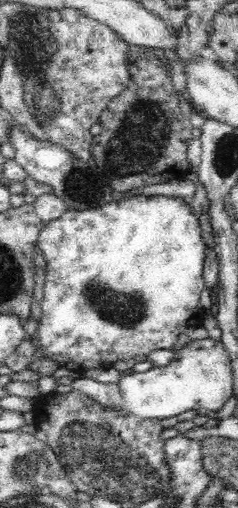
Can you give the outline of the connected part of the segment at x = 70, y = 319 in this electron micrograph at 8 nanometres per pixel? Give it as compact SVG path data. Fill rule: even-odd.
M137 195L124 197L120 200L103 203L102 206L91 207L90 210L68 209L60 218L55 218L45 223L38 236L38 246L44 252L48 262L46 274L46 294L41 300L41 312L44 312L40 328L38 328L38 342L46 348L48 359L56 361L58 366L69 368L73 371L88 370L88 368L104 368L116 363L118 358L134 358L138 354L150 354L152 350L168 350L178 342L178 336L186 332L188 326L200 324L204 316L204 309L200 308L200 292L205 288L204 283L204 258L206 258L206 244L202 238L202 228L198 216L194 215L190 203L182 198L164 195Z

